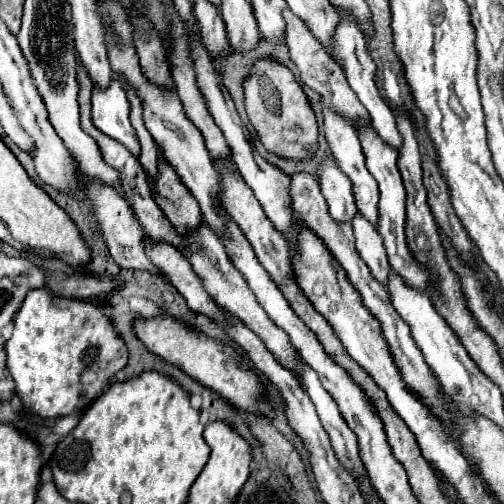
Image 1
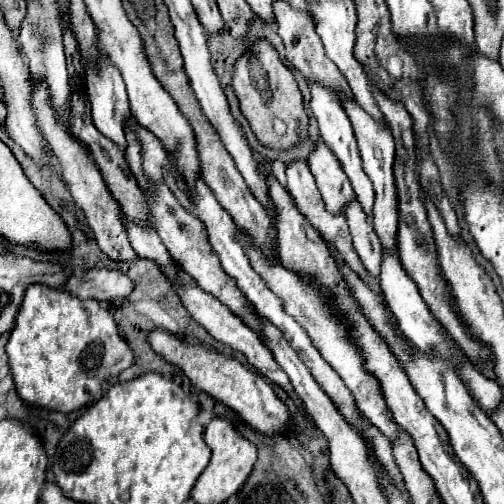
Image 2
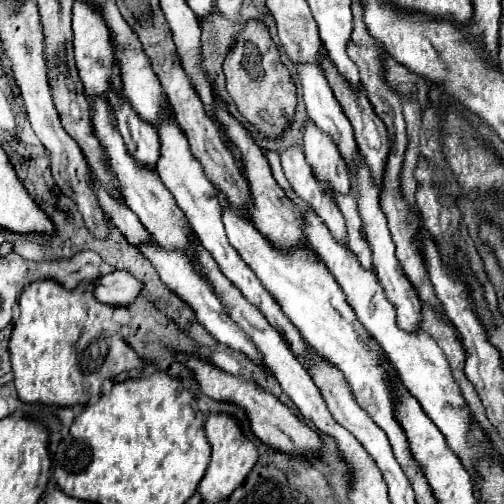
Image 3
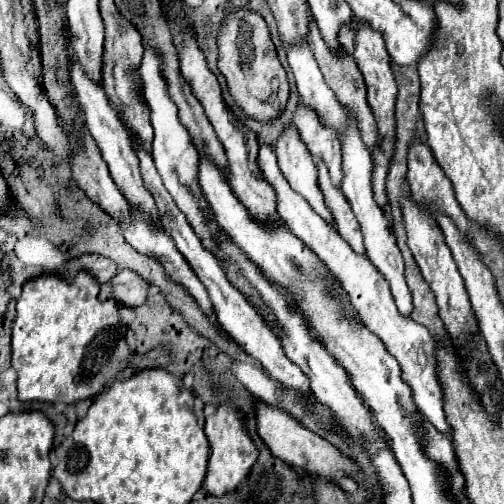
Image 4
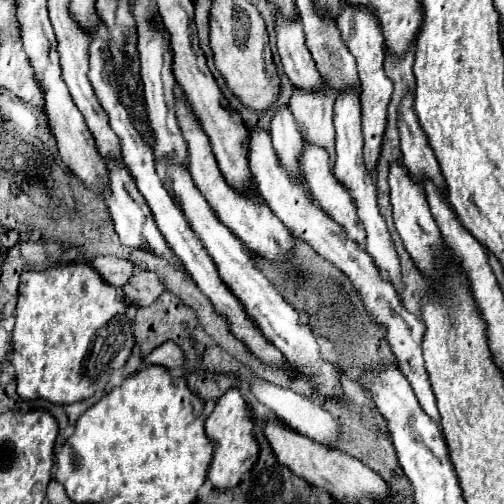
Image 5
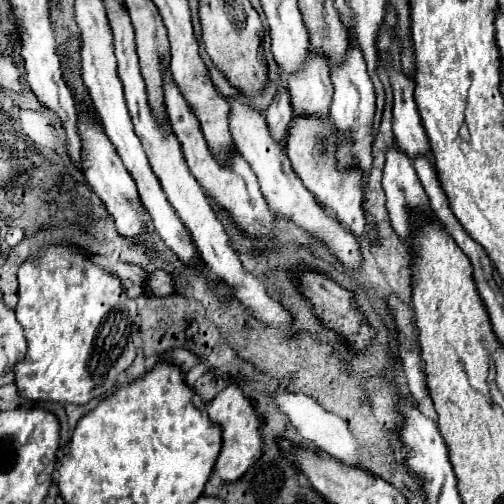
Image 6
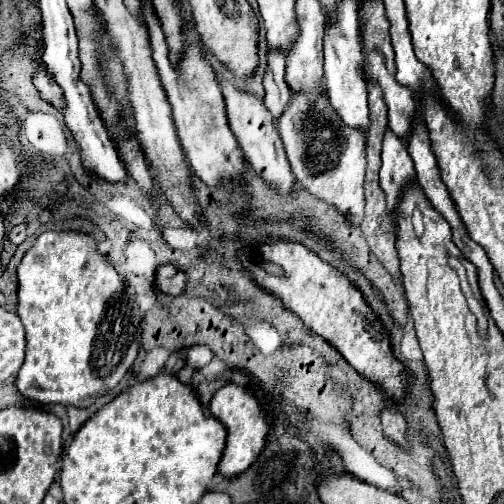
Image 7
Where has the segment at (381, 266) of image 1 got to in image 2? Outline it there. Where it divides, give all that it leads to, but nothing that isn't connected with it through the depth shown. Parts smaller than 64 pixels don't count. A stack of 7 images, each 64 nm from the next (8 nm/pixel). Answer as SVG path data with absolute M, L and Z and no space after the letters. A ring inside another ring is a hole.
M356 198L346 204L344 216L350 226L350 236L352 236L356 254L360 256L368 274L378 276L380 274L380 242L372 224L368 224L368 216L364 214Z

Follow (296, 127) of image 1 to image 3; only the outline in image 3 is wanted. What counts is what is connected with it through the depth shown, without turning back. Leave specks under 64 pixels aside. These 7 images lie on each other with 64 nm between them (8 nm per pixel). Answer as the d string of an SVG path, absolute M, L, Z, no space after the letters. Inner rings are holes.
M250 20L248 24L244 24L226 54L222 70L226 76L228 94L236 102L240 114L250 124L254 124L262 136L280 136L296 108L296 86L288 68L280 62L278 48L270 38L268 26L264 26L262 20Z

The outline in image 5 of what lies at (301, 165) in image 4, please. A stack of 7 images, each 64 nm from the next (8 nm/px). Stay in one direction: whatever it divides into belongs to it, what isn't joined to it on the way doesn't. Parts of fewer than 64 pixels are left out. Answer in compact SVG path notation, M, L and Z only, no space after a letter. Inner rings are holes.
M288 106L274 110L272 122L270 122L270 136L272 136L274 150L280 158L280 162L284 164L284 168L294 178L302 180L302 176L298 172L298 154L302 148L302 136L298 132L298 126L296 126L294 116L288 110Z

